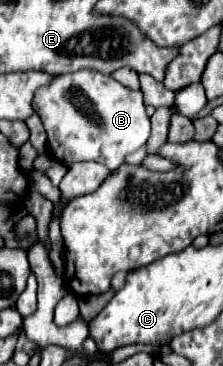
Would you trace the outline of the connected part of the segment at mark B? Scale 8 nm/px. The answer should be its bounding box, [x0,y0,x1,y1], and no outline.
[35,71,151,169]

